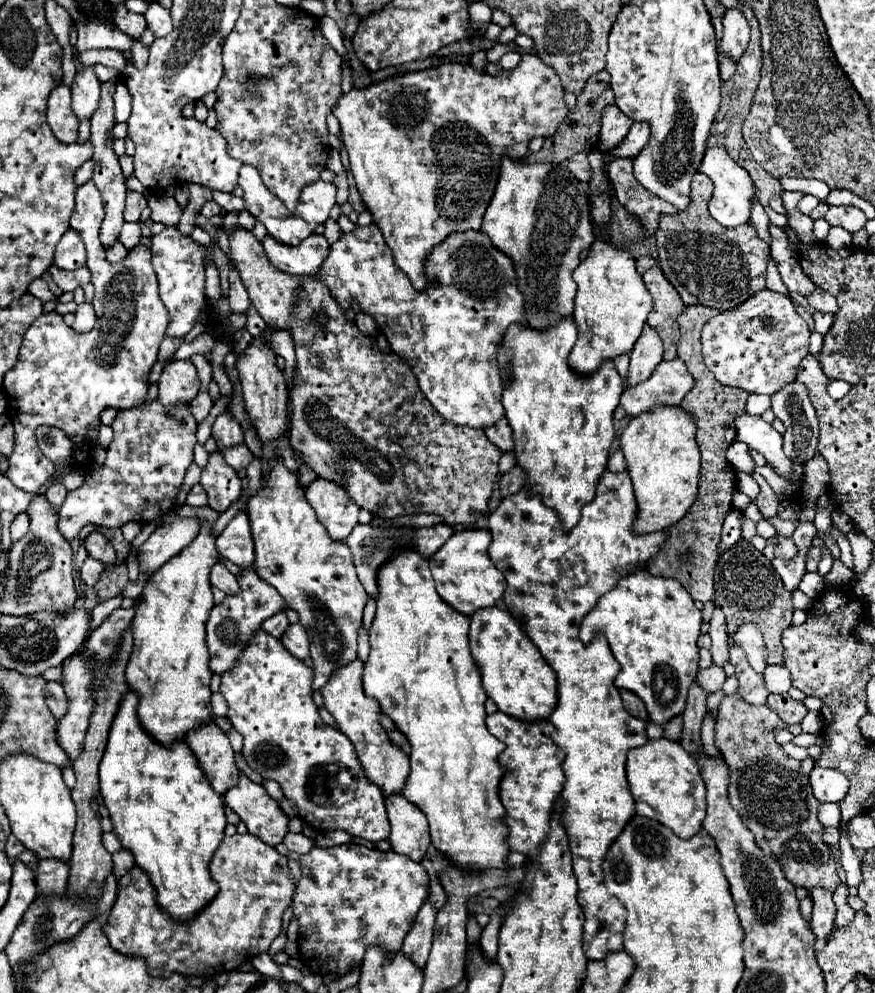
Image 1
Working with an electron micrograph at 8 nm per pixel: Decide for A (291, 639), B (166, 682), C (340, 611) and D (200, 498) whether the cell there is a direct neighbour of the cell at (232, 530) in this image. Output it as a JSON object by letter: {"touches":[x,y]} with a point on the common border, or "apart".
{"A":"apart","B":{"touches":[215,546]},"C":{"touches":[251,532]},"D":"apart"}

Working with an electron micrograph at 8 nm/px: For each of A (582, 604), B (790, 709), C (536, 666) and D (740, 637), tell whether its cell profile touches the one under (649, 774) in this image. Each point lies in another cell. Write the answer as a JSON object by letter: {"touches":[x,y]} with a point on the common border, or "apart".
{"A":{"touches":[626,778]},"B":"apart","C":"apart","D":"apart"}

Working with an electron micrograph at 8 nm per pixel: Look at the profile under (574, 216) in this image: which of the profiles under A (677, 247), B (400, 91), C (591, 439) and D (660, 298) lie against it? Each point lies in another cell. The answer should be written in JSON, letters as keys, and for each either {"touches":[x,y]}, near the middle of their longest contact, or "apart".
{"A":"apart","B":{"touches":[496,185]},"C":{"touches":[549,327]},"D":"apart"}

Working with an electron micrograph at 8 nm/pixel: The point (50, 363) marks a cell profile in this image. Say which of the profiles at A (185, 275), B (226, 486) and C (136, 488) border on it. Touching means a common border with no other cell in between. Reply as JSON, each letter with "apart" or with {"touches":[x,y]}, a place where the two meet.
{"A":{"touches":[158,291]},"B":"apart","C":{"touches":[133,407]}}

